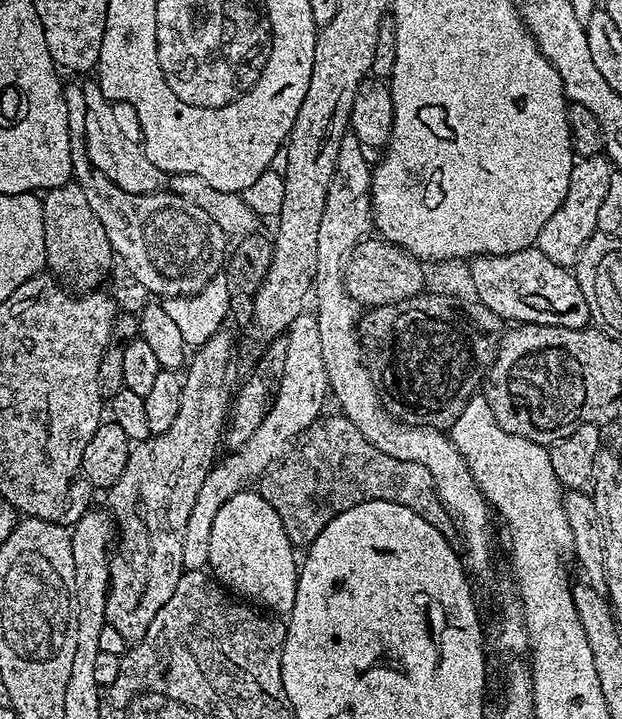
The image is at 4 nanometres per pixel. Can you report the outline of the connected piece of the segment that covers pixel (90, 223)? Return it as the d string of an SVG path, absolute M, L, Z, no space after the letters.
M69 182L49 188L43 193L42 222L46 230L46 268L57 280L63 282L73 293L83 294L95 292L101 287L104 275L108 272L112 260L114 264L114 253L110 246L110 238L106 238L106 229L102 222L98 222L90 202L86 202L86 194L82 194L82 186L75 182Z

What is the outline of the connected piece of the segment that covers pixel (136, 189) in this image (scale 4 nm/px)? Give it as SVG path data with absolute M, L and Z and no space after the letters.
M95 79L83 81L86 94L86 150L90 154L90 162L114 186L126 190L130 194L150 194L167 189L169 173L158 170L154 162L150 162L144 153L144 145L135 135L124 129L122 121L116 117L113 101L102 94L99 83Z

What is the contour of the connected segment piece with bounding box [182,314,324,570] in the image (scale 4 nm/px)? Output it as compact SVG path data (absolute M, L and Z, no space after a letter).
M301 314L294 320L294 326L290 329L291 343L287 349L288 367L285 368L283 388L281 388L280 398L276 402L276 407L262 418L262 426L254 430L254 435L246 446L231 451L228 457L213 464L206 474L206 482L202 482L202 487L198 489L198 498L194 498L194 510L190 510L190 519L186 522L186 538L182 541L182 562L185 569L200 570L207 565L210 558L210 529L214 527L214 518L218 515L218 510L234 498L234 494L251 489L259 481L260 477L268 471L274 464L279 464L284 459L288 449L288 439L297 429L303 428L315 416L320 405L320 397L324 392L324 368L321 367L321 345L324 340L320 324L309 314Z

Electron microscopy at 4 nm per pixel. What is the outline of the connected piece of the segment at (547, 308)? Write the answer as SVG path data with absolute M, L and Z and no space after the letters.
M537 246L505 256L475 257L470 269L475 289L483 296L486 306L505 322L560 325L568 329L585 328L591 323L589 304L575 273L550 260Z

